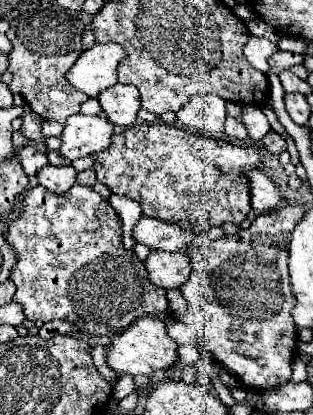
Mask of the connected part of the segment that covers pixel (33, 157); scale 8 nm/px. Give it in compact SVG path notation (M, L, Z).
M24 146L24 150L20 150L20 164L22 164L22 170L26 172L26 176L34 176L36 170L40 170L44 164L48 164L48 158L46 158L46 154L40 154L36 148Z

